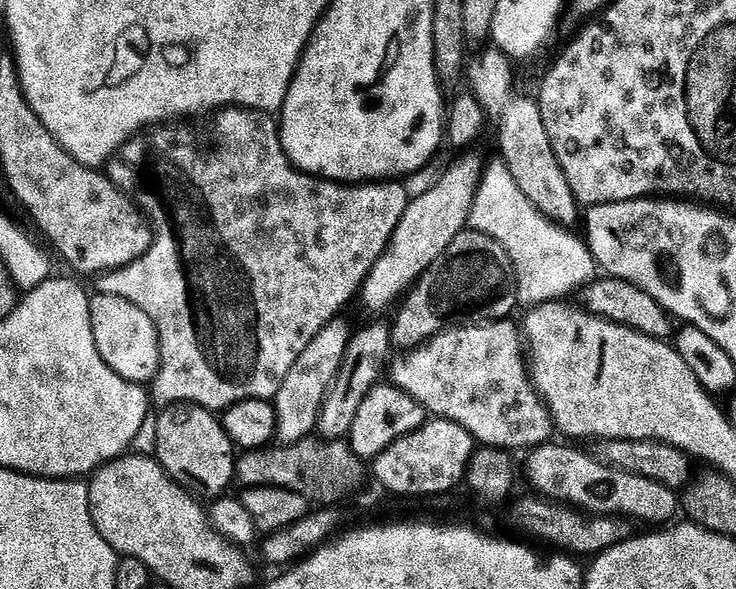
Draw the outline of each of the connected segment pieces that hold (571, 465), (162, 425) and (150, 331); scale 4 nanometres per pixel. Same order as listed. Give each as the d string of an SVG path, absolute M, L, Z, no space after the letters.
M544 442L540 447L531 449L527 456L528 480L538 491L545 492L545 494L540 494L577 510L583 510L585 513L598 516L626 516L636 522L645 520L648 524L660 524L678 512L678 496L673 489L629 472L620 472L616 468L602 466L597 460L593 460L587 451L579 452L576 448L559 448L556 444Z
M169 404L156 420L156 452L155 459L160 461L164 471L176 481L180 487L192 493L197 498L223 497L228 487L234 484L236 475L237 449L232 439L226 434L223 423L218 419L215 411L208 411L200 404Z
M99 294L93 297L90 300L92 333L98 354L102 354L106 366L110 366L110 370L117 372L123 380L147 385L160 369L160 343L154 322L141 308L122 298Z

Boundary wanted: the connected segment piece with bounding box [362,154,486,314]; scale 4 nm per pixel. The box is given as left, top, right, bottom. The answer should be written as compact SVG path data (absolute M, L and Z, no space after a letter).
M472 154L461 155L464 156L461 160L453 159L436 185L421 197L409 199L406 214L402 214L402 222L398 222L388 249L376 259L372 272L364 279L362 300L364 296L365 306L376 312L372 314L380 314L383 308L391 309L444 253L446 246L454 242L457 234L469 227L472 203L480 188L480 179L484 177L486 164L478 157L468 155Z

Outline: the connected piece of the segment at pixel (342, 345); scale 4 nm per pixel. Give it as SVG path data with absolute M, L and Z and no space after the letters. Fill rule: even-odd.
M344 318L332 320L322 330L318 330L318 334L312 339L312 344L306 346L306 350L298 358L295 368L282 382L274 401L274 407L278 436L281 436L284 444L296 444L297 441L305 439L311 433L308 432L311 428L313 431L313 421L317 419L318 409L322 404L322 396L319 396L319 392L324 394L329 391L332 381L335 380L336 374L340 370L340 361L345 348L348 347L349 339L350 327L348 328ZM304 391L308 391L305 396L296 396L296 392Z

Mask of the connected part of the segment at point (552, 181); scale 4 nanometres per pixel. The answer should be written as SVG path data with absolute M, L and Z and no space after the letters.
M495 46L469 59L466 64L466 84L472 87L471 95L484 107L489 117L496 116L496 132L500 135L500 152L505 166L514 174L518 190L542 215L561 226L571 225L578 205L576 195L570 190L566 176L558 166L546 126L542 122L539 103L528 96L516 93L516 76L512 73L513 61Z

